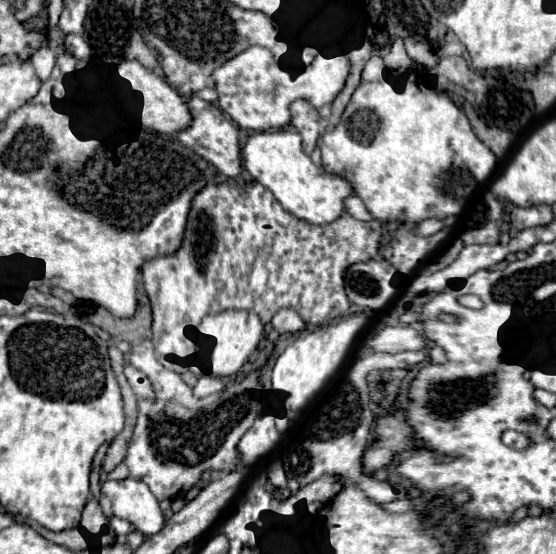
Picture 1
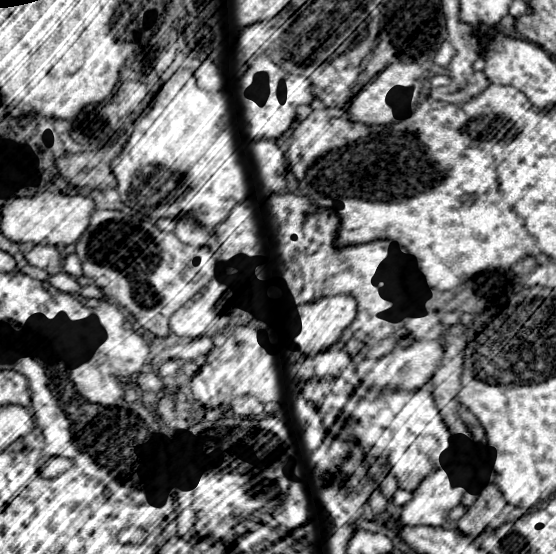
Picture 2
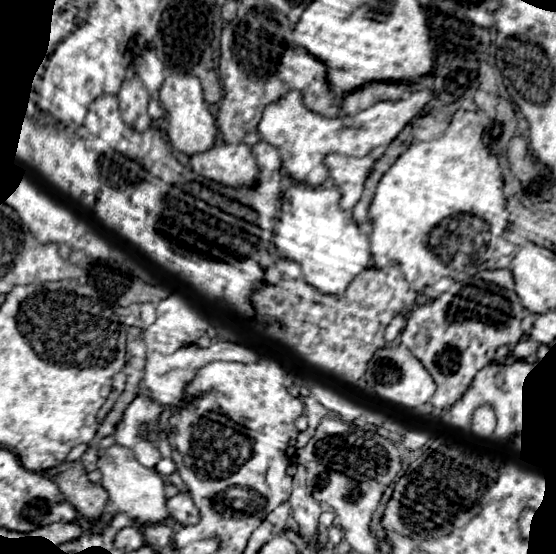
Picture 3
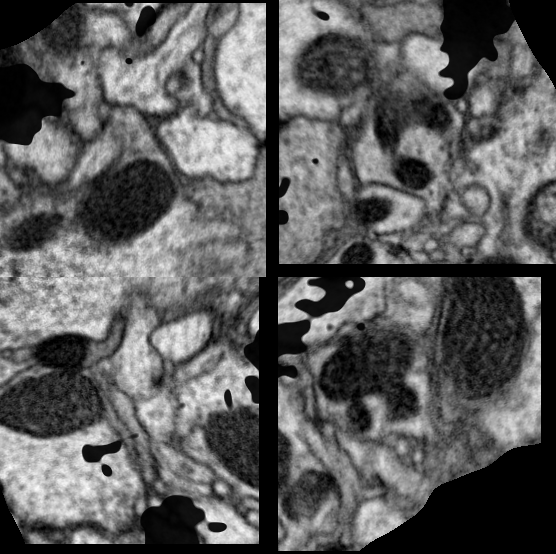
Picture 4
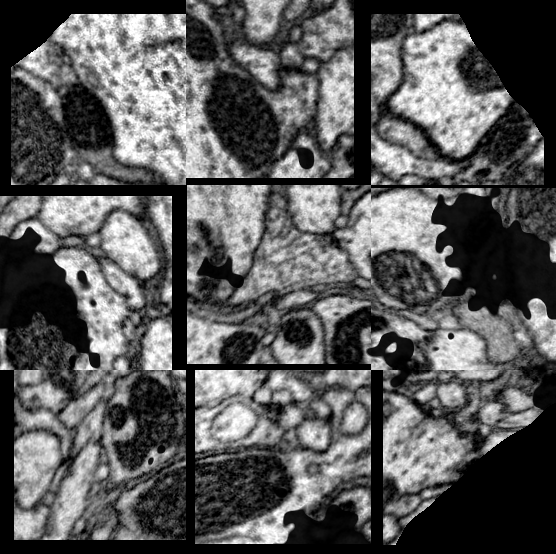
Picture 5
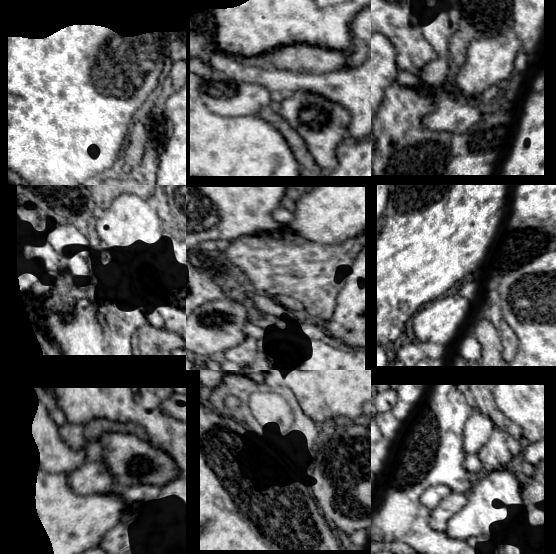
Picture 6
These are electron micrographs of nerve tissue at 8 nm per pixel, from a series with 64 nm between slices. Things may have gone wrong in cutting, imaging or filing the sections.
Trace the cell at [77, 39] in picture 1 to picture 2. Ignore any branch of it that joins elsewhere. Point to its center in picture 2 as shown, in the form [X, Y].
[445, 55]

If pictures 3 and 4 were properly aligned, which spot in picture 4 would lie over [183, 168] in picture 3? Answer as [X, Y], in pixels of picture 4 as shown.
[71, 191]

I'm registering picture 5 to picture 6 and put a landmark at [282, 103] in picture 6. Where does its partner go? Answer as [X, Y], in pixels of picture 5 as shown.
[385, 177]

